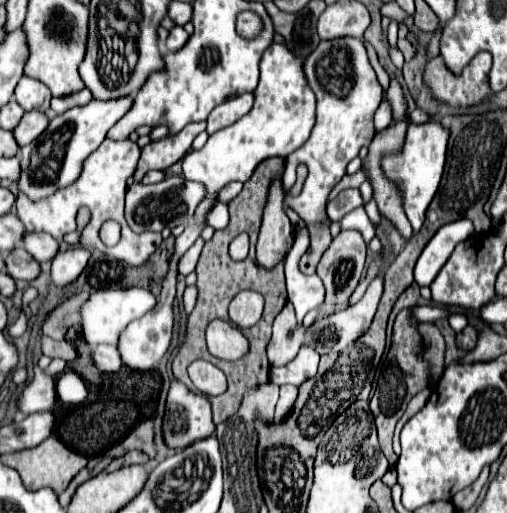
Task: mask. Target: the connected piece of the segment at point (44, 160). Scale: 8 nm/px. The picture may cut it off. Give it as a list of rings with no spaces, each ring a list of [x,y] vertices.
[[[122,96],[116,100],[92,100],[86,106],[70,108],[68,112],[52,118],[38,140],[22,148],[22,176],[18,190],[26,192],[32,200],[40,200],[54,194],[58,188],[72,184],[78,172],[82,172],[82,160],[86,160],[86,156],[90,156],[90,152],[102,144],[106,132],[132,108],[132,104],[134,96]]]

